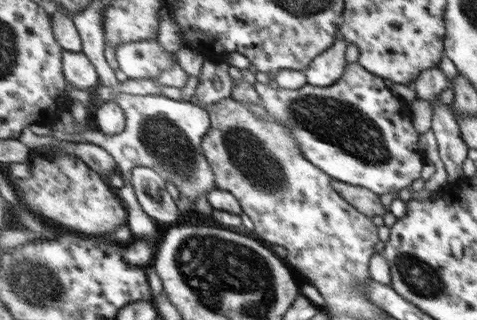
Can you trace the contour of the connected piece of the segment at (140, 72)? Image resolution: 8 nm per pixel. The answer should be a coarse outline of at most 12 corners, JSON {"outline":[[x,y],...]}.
{"outline":[[156,40],[116,54],[128,79],[155,78],[176,61]]}

